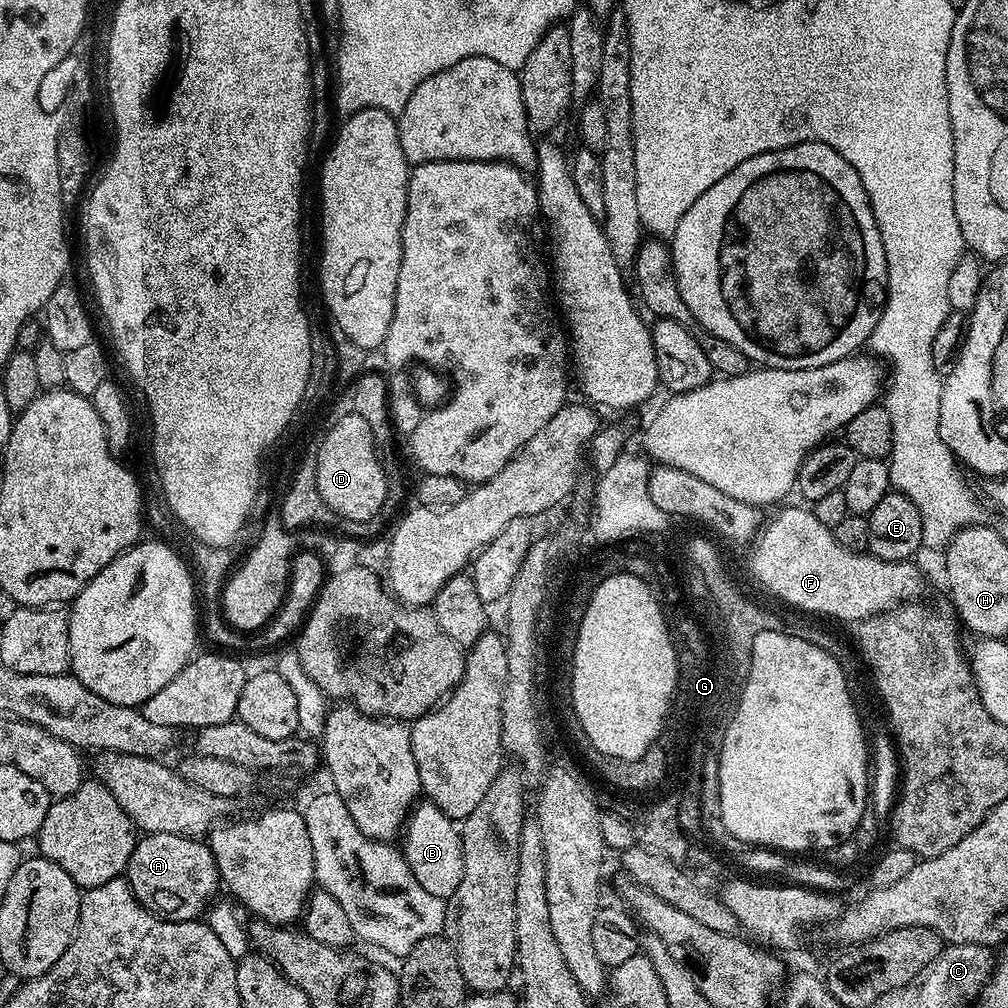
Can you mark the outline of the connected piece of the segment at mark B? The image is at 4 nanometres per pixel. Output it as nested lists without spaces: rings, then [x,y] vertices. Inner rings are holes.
[[[420,802],[411,809],[410,815],[402,829],[402,855],[404,861],[410,866],[414,878],[418,878],[418,886],[422,890],[441,898],[450,897],[458,888],[462,880],[463,872],[463,842],[461,840],[461,829],[457,821],[451,820],[438,805],[431,802]]]

